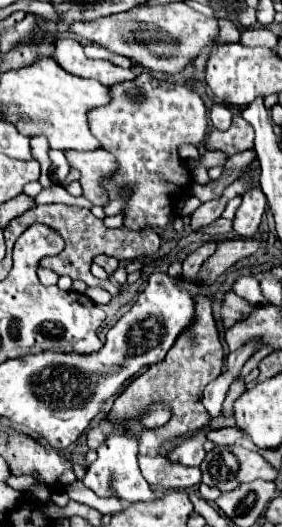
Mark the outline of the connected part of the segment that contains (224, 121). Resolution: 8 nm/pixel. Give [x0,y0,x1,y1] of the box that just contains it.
[208,104,232,130]

